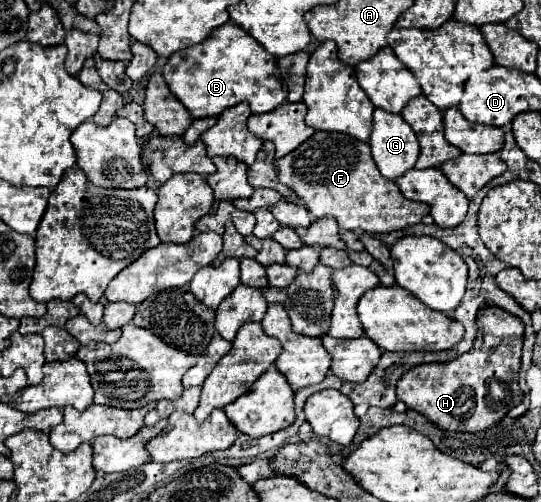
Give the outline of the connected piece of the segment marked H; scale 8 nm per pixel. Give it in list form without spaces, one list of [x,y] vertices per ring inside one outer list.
[[[496,306],[480,310],[478,336],[472,348],[450,362],[420,364],[408,370],[398,382],[398,400],[432,420],[442,430],[482,432],[492,428],[522,400],[522,390],[518,386],[522,334],[524,324],[520,318]]]

